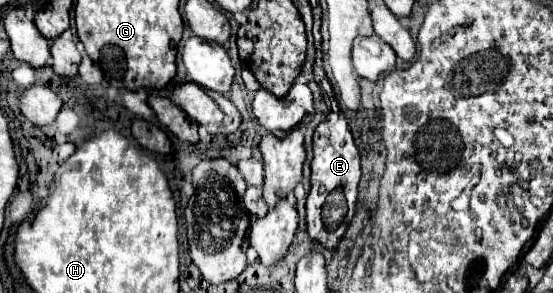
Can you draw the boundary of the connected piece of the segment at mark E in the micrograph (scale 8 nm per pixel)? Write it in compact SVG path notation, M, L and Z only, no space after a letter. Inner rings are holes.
M330 111L316 127L314 131L314 159L312 159L312 175L310 175L310 183L312 189L308 193L306 199L306 225L308 225L308 233L312 239L320 241L322 245L326 245L328 249L334 249L346 229L346 223L350 221L354 209L356 209L356 195L358 195L358 181L360 181L360 153L358 147L352 141L352 133L348 127L348 121L344 117L342 111ZM342 187L346 193L346 201L348 201L348 215L346 215L346 223L342 223L338 229L328 231L322 225L322 217L320 217L320 209L322 203L326 199L326 193L330 193L332 189Z

